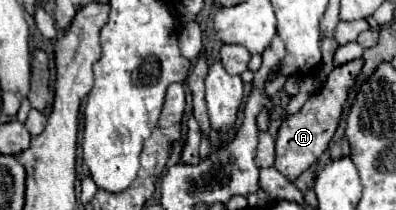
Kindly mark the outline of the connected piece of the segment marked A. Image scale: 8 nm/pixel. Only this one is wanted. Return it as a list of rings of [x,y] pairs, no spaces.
[[[352,60],[344,66],[338,66],[330,72],[328,80],[324,82],[324,86],[312,94],[306,104],[302,106],[302,110],[294,116],[288,116],[276,136],[276,170],[280,170],[290,182],[294,182],[304,170],[310,168],[310,164],[314,164],[320,154],[328,148],[328,142],[332,140],[336,128],[338,128],[338,120],[342,116],[342,108],[344,102],[348,98],[348,90],[356,78],[356,74],[362,68],[362,60]]]

